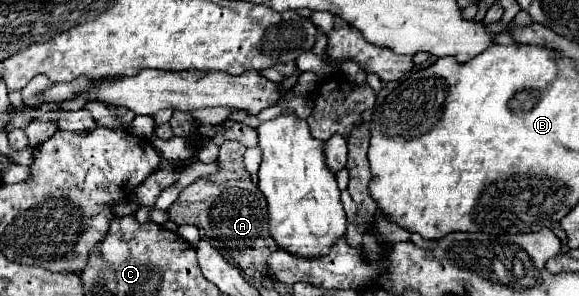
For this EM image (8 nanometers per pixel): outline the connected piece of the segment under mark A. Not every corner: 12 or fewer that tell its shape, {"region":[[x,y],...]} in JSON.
{"region":[[221,144],[221,172],[181,190],[177,224],[233,258],[249,280],[279,250],[241,144]]}

